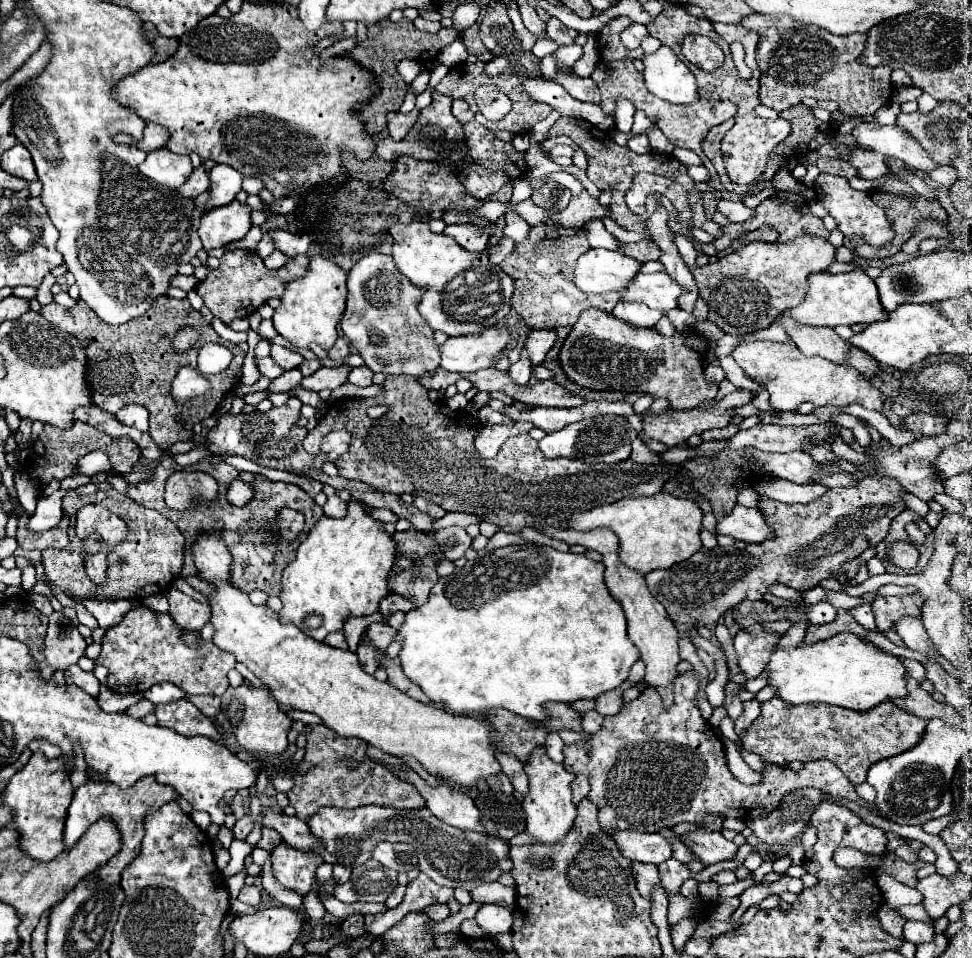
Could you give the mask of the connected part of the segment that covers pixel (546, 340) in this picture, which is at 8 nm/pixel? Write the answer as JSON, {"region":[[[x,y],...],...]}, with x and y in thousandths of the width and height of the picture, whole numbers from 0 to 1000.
{"region":[[[560,342],[560,344],[547,344],[543,355],[541,355],[541,363],[543,363],[543,370],[547,372],[547,380],[553,382],[560,378],[564,365],[570,361],[572,357],[572,344],[570,342]]]}

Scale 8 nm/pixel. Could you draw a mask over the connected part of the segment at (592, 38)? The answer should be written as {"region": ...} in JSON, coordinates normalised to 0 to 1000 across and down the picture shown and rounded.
{"region":[[[605,34],[605,43],[600,48],[600,58],[591,67],[588,73],[591,77],[597,80],[605,80],[612,71],[616,53],[614,49],[614,38],[611,34]]]}

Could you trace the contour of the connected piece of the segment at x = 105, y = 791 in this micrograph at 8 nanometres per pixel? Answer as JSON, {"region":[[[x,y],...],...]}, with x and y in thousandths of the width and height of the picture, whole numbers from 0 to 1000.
{"region":[[[148,810],[144,812],[136,823],[132,825],[123,825],[119,818],[115,816],[97,816],[97,814],[91,814],[86,820],[82,820],[78,827],[76,827],[76,835],[70,843],[70,854],[68,854],[68,868],[66,868],[66,879],[68,879],[68,887],[72,887],[80,877],[82,873],[93,864],[93,860],[97,860],[99,856],[107,854],[107,852],[113,852],[123,871],[126,871],[126,887],[115,896],[111,898],[111,902],[101,908],[101,916],[105,916],[107,921],[113,921],[113,923],[121,923],[123,919],[123,912],[126,908],[142,894],[144,889],[144,883],[146,883],[146,875],[148,875],[148,854],[154,846],[163,846],[165,841],[177,837],[177,835],[183,835],[185,831],[181,829],[179,823],[175,820],[169,820],[169,818],[163,818],[158,814],[158,810]]]}

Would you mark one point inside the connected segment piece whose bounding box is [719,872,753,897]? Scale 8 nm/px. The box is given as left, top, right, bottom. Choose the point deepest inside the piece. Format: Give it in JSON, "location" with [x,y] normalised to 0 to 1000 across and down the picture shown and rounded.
{"location":[757,928]}

